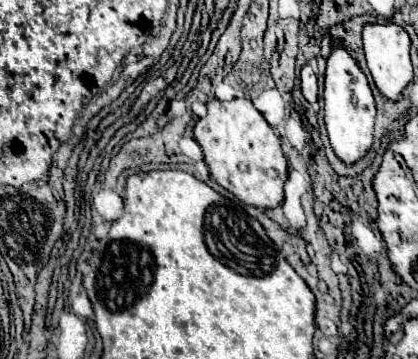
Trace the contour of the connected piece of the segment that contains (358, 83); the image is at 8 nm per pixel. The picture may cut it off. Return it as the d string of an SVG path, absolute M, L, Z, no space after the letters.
M340 45L334 47L326 67L324 123L326 123L330 145L342 163L354 165L368 155L374 143L374 115L376 115L376 105L366 75L360 71L356 61L348 55L344 47Z

